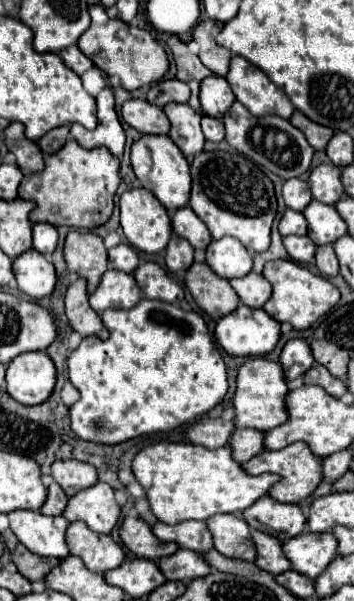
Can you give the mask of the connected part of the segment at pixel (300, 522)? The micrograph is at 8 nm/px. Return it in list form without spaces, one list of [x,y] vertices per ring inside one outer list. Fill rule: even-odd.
[[[269,495],[261,497],[261,501],[255,501],[249,507],[249,513],[261,525],[265,525],[273,531],[279,531],[279,533],[287,533],[289,537],[303,533],[303,529],[307,525],[307,517],[303,515],[303,509],[299,505],[279,503]]]

